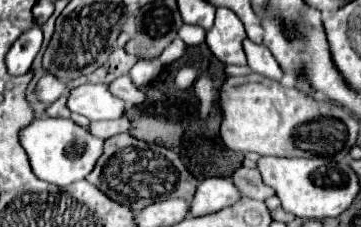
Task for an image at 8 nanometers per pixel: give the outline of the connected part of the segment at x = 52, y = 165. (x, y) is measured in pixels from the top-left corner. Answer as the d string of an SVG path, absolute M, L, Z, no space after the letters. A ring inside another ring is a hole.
M37 118L21 132L21 144L29 154L33 172L51 184L61 188L83 180L93 168L99 156L103 154L103 140L89 134L87 128L77 126L71 118Z

